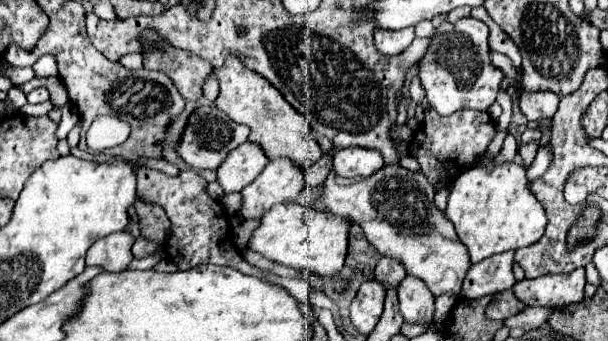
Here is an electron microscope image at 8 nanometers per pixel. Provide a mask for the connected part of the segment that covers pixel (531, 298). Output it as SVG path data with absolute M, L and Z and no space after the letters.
M577 267L571 273L543 275L537 279L523 279L513 285L517 299L531 307L565 307L583 299L585 269Z

